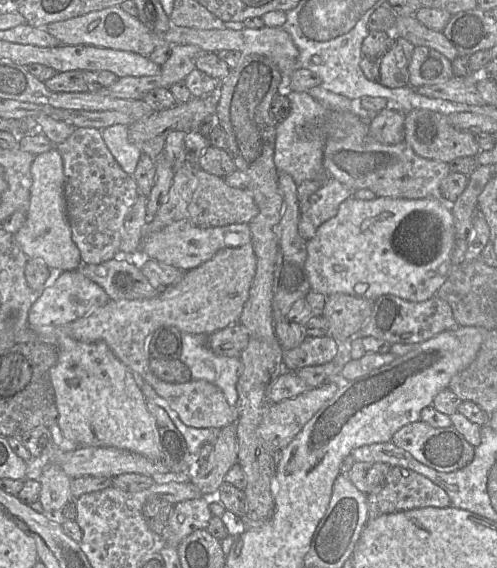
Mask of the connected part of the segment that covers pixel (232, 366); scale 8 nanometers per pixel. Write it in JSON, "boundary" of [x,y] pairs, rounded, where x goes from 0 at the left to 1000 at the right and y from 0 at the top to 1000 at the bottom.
{"boundary":[[[364,586],[366,620],[360,632],[382,650],[386,669],[414,669],[441,681],[459,711],[473,720],[489,641],[483,629],[433,623],[419,609],[421,590]]]}

